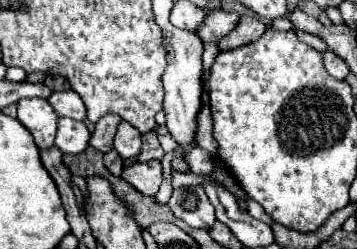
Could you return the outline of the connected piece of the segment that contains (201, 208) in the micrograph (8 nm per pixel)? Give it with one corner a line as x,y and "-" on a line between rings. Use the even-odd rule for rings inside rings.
200,186
176,188
172,192
168,208
174,212
176,218
182,218
192,228
210,230
216,222
214,208

